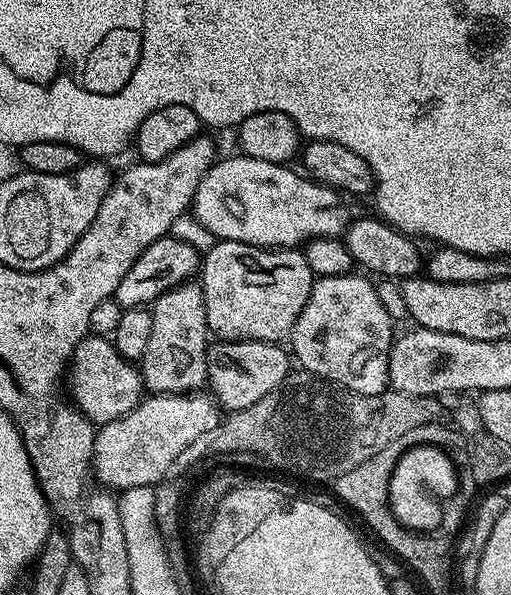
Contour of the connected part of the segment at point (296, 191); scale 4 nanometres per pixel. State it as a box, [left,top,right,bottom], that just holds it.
[192,154,350,248]

